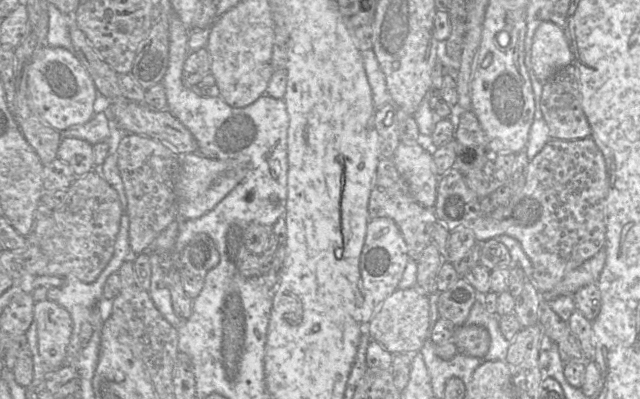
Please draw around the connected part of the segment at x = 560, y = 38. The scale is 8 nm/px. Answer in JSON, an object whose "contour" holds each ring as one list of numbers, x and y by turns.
{"contour":[[551,21,536,29,531,46,532,69,541,82,573,63,573,53,563,28]]}

